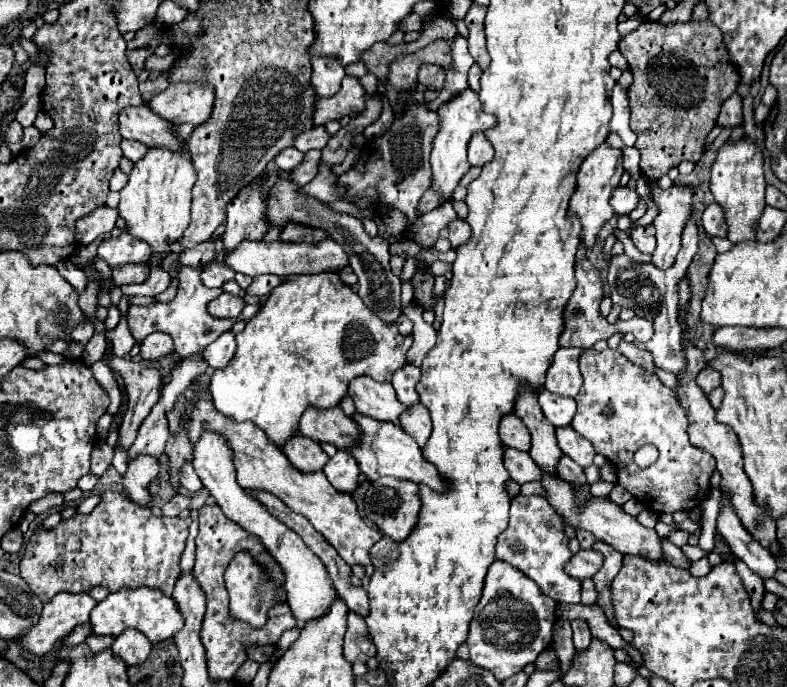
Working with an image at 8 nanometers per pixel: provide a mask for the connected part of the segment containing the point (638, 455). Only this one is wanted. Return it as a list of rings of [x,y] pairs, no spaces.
[[[645,445],[634,454],[634,462],[640,468],[646,468],[656,462],[658,456],[658,449],[654,445]]]

